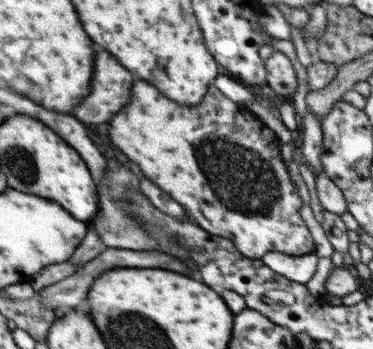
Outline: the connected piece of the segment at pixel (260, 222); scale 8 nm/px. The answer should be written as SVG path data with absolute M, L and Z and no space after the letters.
M140 80L140 84L136 84L136 104L132 104L132 106L128 106L127 104L123 110L128 110L128 112L120 112L118 116L115 116L116 120L112 120L112 124L108 128L110 138L112 138L111 141L118 146L120 155L124 156L124 158L130 158L130 161L138 164L143 174L154 182L154 184L157 184L164 192L167 192L178 204L181 204L197 225L200 225L210 234L231 240L236 249L251 259L261 259L267 252L281 252L290 256L302 256L315 252L312 235L310 235L310 231L299 213L300 208L302 208L302 199L300 199L296 185L290 180L288 168L281 156L280 148L282 141L255 114L252 114L252 112L241 104L226 98L213 85L209 86L204 100L198 104L181 105L176 101L168 100L167 97L164 98L152 84L142 82L142 80Z

